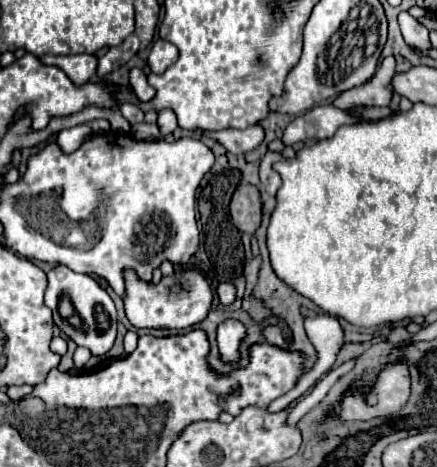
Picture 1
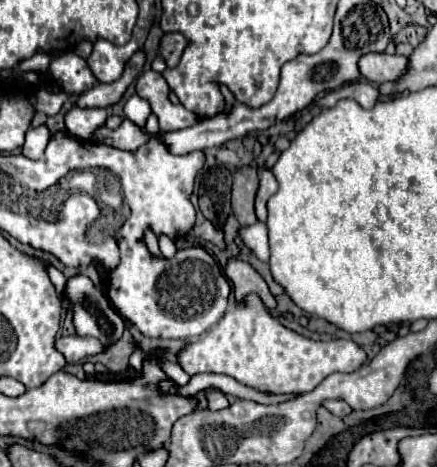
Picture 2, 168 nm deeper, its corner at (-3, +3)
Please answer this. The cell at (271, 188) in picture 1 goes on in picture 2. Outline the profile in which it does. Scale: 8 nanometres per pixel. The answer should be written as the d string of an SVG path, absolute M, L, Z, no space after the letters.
M260 170L260 188L256 192L256 218L260 222L266 220L266 202L276 190L278 190L278 184L276 184L276 178L272 176L272 172Z

